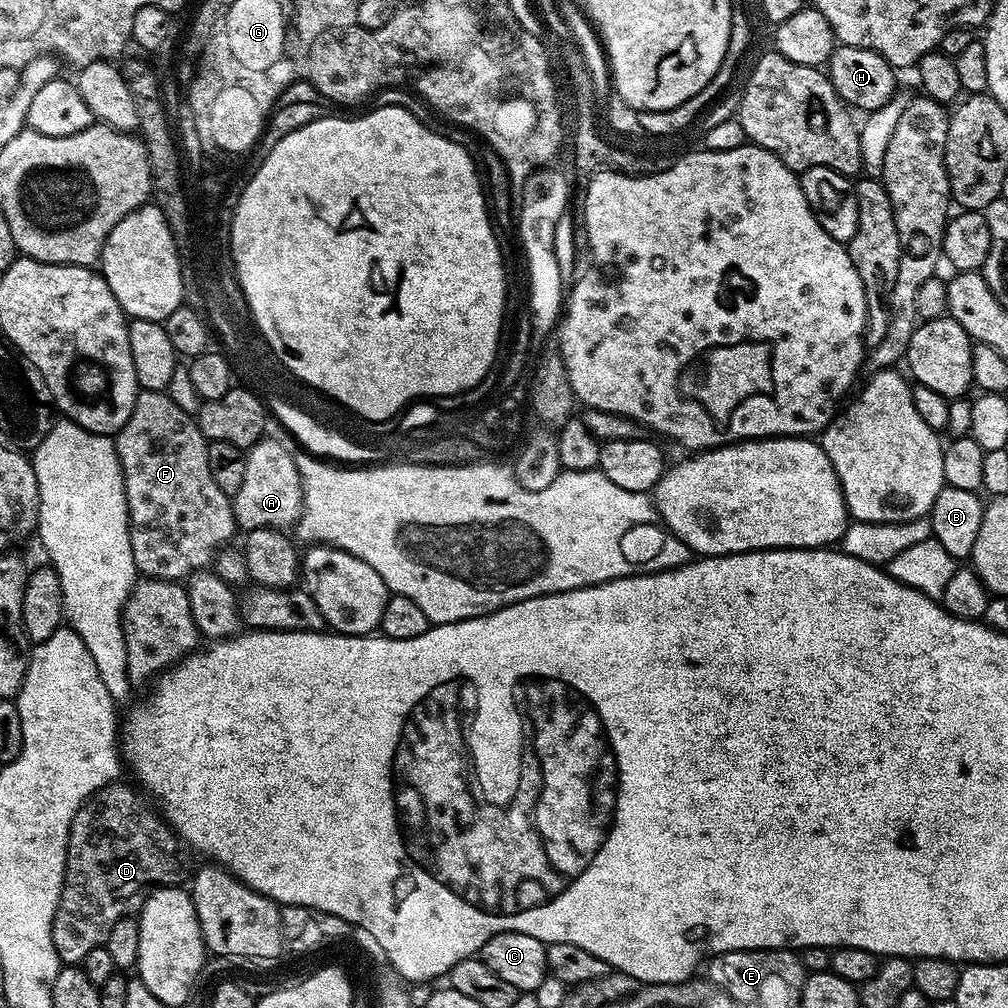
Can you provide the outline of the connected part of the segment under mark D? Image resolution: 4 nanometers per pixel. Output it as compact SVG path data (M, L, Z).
M124 782L108 784L89 796L74 814L74 822L68 835L64 885L52 923L52 937L61 965L79 965L86 954L90 954L90 950L105 947L114 924L124 916L139 913L152 889L180 886L189 879L189 853L182 847L171 827L155 811L152 813L144 805L145 797L133 788L127 788Z

